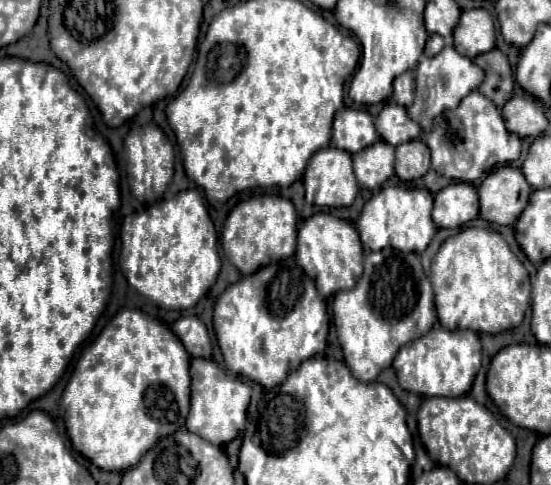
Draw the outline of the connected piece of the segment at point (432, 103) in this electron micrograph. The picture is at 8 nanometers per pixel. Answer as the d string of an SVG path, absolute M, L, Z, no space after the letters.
M445 46L437 56L433 58L421 58L415 68L415 102L409 108L409 116L421 124L423 130L433 128L433 120L441 116L445 110L457 108L457 104L473 90L481 86L485 78L485 72L473 64L467 56L461 56L453 46Z

